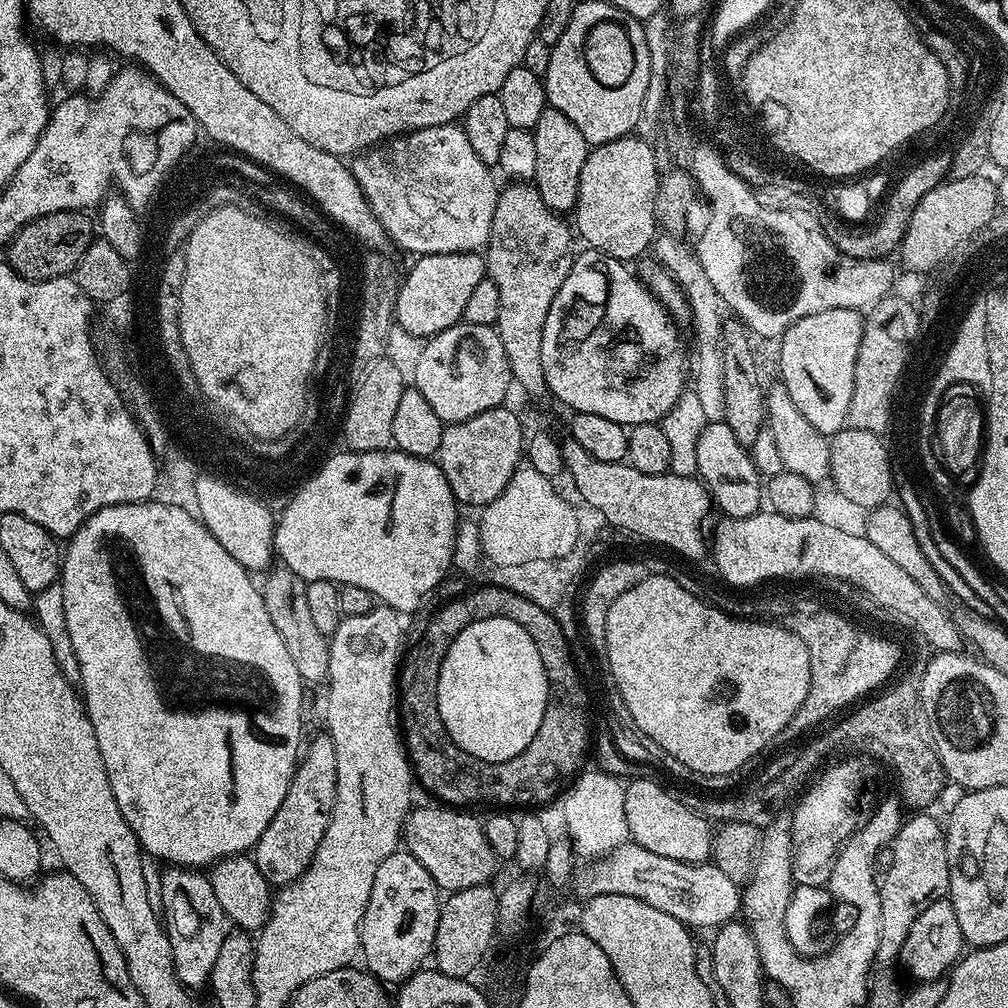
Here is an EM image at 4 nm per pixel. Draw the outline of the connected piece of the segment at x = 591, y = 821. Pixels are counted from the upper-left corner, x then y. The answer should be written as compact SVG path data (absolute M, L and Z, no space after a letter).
M599 770L581 771L567 789L564 800L564 824L566 835L572 841L577 857L599 858L608 855L618 846L629 843L624 805L624 784L617 777Z

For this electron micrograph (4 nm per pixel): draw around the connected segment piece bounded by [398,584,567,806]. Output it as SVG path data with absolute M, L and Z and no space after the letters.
M488 584L485 588L472 588L469 592L464 592L461 596L456 596L445 608L440 608L428 620L428 625L424 628L424 633L405 647L402 652L402 659L398 665L398 727L402 733L406 755L412 765L414 780L420 784L432 796L437 796L437 801L448 806L468 806L468 792L460 792L460 747L450 738L446 726L442 722L442 714L438 714L438 678L442 670L442 662L446 658L446 650L450 650L450 642L458 638L466 626L470 626L473 620L485 620L491 616L498 618L510 618L534 638L534 646L538 646L538 654L542 658L544 668L549 670L564 670L566 666L567 653L564 651L564 640L561 637L565 634L565 629L559 619L538 606L537 602L532 602L530 598L524 597L515 587L503 588L500 584Z

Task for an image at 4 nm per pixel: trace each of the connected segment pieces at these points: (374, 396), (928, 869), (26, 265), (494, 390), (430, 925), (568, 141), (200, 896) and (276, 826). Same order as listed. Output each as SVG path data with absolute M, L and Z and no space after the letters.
M381 358L370 365L357 384L358 393L353 400L352 412L342 419L343 443L354 452L383 452L392 444L394 410L398 410L398 398L406 387L400 368L389 358Z
M912 814L901 824L898 834L892 839L890 853L892 861L888 864L888 873L883 873L879 881L880 889L880 929L878 930L878 950L876 964L881 969L888 969L897 963L902 942L906 942L906 934L910 934L910 926L914 926L914 918L926 910L926 906L934 906L934 902L945 899L950 886L950 862L946 858L946 838L944 828L932 814Z
M83 211L46 214L16 231L11 242L6 245L6 262L27 280L53 280L75 273L82 254L86 254L93 239L93 217L91 220Z
M458 323L442 330L437 336L427 337L424 349L416 356L416 365L412 368L414 386L430 402L430 410L438 414L445 425L457 424L466 418L474 418L474 414L482 414L491 408L499 408L508 396L508 384L513 383L512 372L508 365L506 350L503 349L502 339L491 324Z
M407 850L390 854L390 858L386 858L382 866L378 866L378 874L374 874L374 886L370 886L370 902L366 902L364 917L360 923L359 955L362 960L364 956L363 967L388 986L399 986L414 973L421 971L425 967L424 959L427 956L429 959L436 947L441 903L441 889L437 888L434 878L430 878L426 866L422 866L418 858L411 856Z
M551 106L545 108L542 118L538 118L531 131L538 157L534 181L536 190L550 210L559 214L571 213L576 207L578 178L582 174L583 164L586 163L590 145L586 138L582 138L582 130L578 130L578 126L574 126L574 122L566 118L566 114Z
M168 866L160 872L160 899L164 931L170 938L170 950L174 970L180 983L189 990L195 990L209 983L214 962L222 942L230 933L228 915L222 910L203 871L179 866Z
M320 734L299 757L286 798L282 798L282 806L278 806L274 818L270 818L270 826L262 830L262 838L258 838L256 843L254 859L269 885L293 884L310 866L318 850L318 842L322 842L322 834L326 834L326 826L332 817L337 782L338 754L334 750L334 742L327 734Z

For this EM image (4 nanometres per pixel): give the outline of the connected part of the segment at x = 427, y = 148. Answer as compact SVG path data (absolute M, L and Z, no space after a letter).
M459 123L443 124L442 126L430 126L417 132L409 132L402 136L394 136L391 140L385 140L357 155L351 161L350 167L358 186L364 191L364 197L372 208L372 213L378 218L383 235L389 236L400 248L408 252L416 252L417 257L441 256L442 254L454 254L455 252L480 252L491 238L491 223L494 222L494 212L498 195L498 185L492 177L493 169L474 154L470 141L466 138L463 127Z

